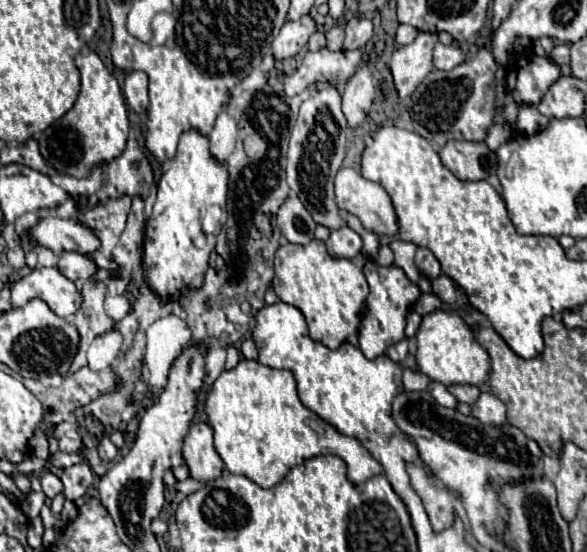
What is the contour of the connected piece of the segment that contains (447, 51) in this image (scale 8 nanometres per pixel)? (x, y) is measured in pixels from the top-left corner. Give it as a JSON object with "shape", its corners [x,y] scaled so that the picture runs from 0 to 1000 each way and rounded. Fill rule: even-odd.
{"shape":[[[744,78],[738,89],[738,118],[751,129],[768,129],[775,118],[782,118],[792,107],[789,92],[779,82],[755,82]]]}

